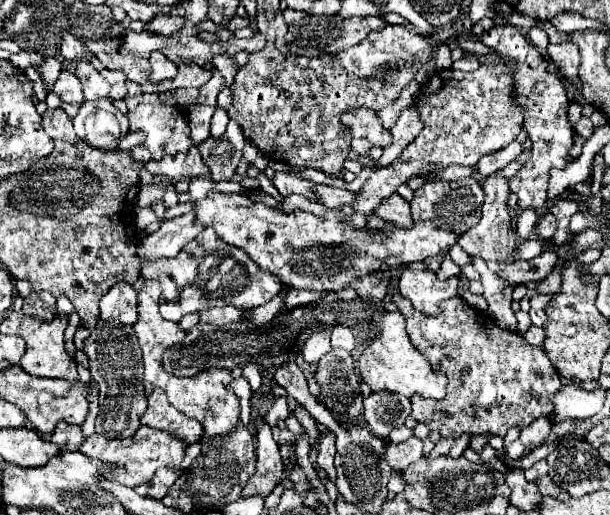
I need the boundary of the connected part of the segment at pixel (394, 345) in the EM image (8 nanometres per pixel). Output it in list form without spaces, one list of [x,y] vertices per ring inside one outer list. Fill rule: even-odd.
[[[377,312],[369,318],[369,338],[359,358],[361,380],[369,384],[373,392],[389,390],[393,394],[403,394],[411,398],[419,394],[423,398],[443,398],[447,378],[441,372],[433,372],[429,362],[415,350],[405,332],[405,318],[399,312]]]

